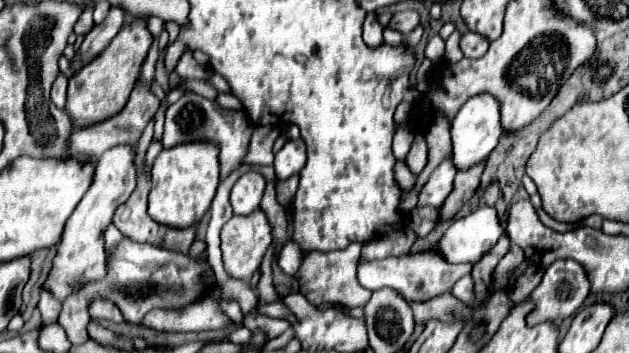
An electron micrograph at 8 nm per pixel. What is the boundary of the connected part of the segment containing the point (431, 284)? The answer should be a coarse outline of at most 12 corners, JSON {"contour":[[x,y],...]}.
{"contour":[[436,249],[360,261],[358,281],[428,301],[470,275]]}

